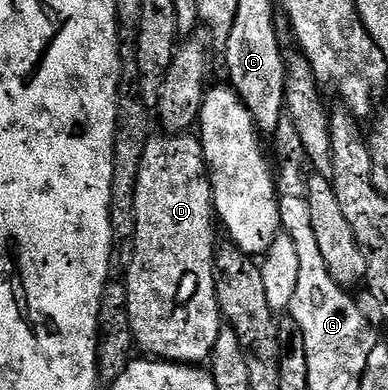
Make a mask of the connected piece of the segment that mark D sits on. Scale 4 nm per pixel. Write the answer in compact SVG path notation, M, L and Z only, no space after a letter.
M176 133L173 135L157 135L151 136L144 147L144 159L140 163L140 175L136 179L136 207L134 214L136 215L136 231L132 238L132 246L134 245L134 254L130 257L130 266L126 269L126 277L124 276L124 284L126 287L126 310L130 316L130 326L134 332L134 344L140 350L143 349L145 356L150 359L157 359L159 361L175 361L178 365L192 365L197 366L199 363L209 362L210 352L212 347L216 347L216 335L220 335L220 331L224 328L224 318L220 310L218 310L218 300L216 299L216 287L214 286L214 255L216 252L216 244L214 245L214 225L216 229L216 214L214 212L214 196L210 190L210 178L206 172L206 161L202 158L202 142L197 136L190 133Z

